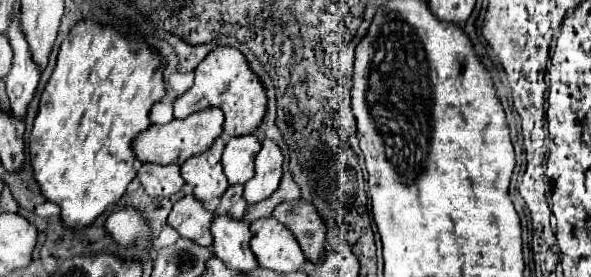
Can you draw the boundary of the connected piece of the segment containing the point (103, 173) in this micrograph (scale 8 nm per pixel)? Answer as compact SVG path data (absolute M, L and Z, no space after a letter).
M83 20L73 26L61 44L57 66L41 94L39 112L29 136L33 178L45 200L61 208L63 228L75 230L77 226L91 226L107 208L121 200L127 184L137 174L133 140L147 130L149 110L163 96L163 60L143 40L125 38L107 26L99 26L95 20Z

